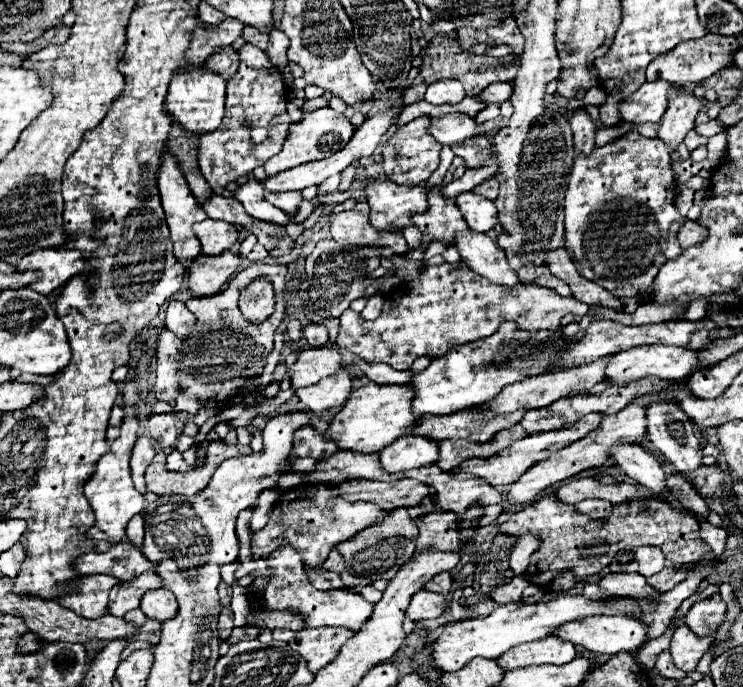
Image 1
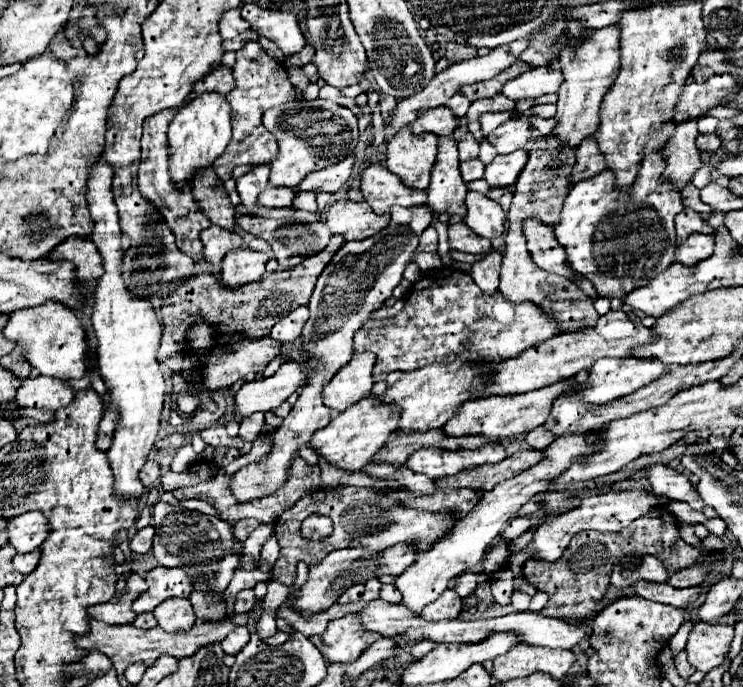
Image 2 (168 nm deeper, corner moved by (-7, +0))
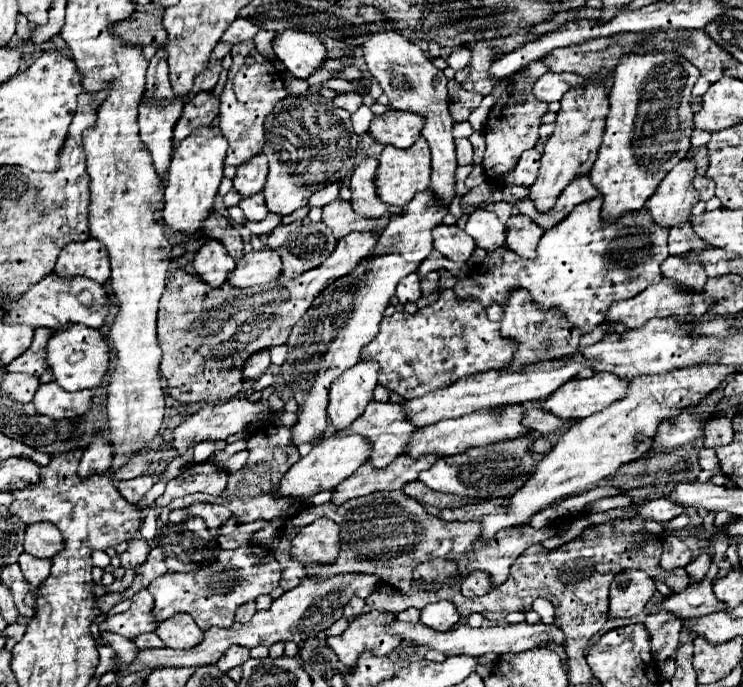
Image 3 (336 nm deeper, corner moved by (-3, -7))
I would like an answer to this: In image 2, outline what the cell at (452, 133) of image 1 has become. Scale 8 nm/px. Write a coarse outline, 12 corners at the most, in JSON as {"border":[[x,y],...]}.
{"border":[[448,106],[432,108],[416,124],[414,134],[452,136],[458,118]]}

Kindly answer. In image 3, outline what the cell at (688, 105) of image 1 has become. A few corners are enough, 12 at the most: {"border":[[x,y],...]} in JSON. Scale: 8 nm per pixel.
{"border":[[682,159],[644,205],[664,229],[700,201],[694,161]]}

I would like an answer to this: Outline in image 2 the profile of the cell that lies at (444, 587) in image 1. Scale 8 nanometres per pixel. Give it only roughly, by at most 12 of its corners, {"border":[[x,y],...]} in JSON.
{"border":[[460,574],[454,592],[470,596],[478,586],[476,574]]}

